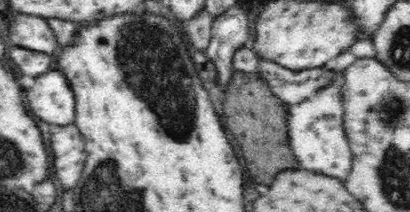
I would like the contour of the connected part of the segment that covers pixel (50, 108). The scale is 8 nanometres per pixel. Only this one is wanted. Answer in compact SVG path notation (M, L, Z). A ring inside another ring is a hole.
M48 71L36 77L34 87L26 91L26 99L34 115L52 125L68 125L74 121L74 95L60 71Z

